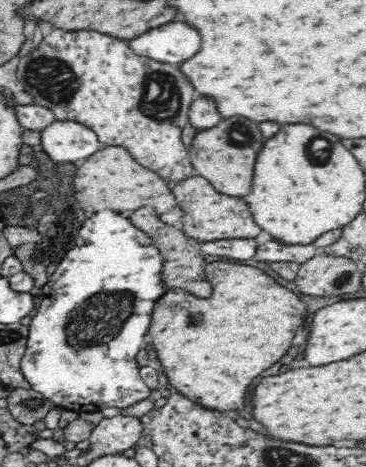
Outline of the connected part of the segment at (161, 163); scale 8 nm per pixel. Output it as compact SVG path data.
M55 29L43 39L37 51L21 57L17 67L17 79L23 85L23 91L31 95L31 104L51 110L54 121L73 121L86 129L91 127L101 143L127 147L137 164L155 172L170 185L197 175L187 148L181 141L181 131L187 125L187 111L193 103L193 97L199 95L195 93L195 89L191 89L189 81L177 67L157 63L149 57L137 57L129 49L127 41L119 41L103 33L65 33L61 29Z

